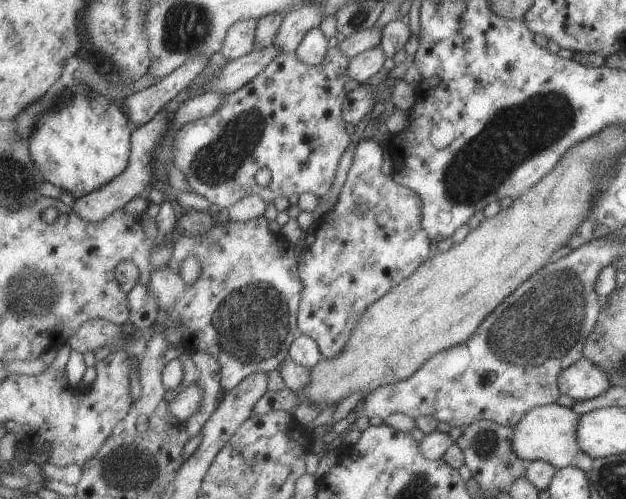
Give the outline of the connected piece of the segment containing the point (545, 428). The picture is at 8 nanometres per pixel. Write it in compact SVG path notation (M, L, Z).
M556 403L532 407L514 426L514 434L510 440L512 450L524 462L544 461L555 469L576 467L587 473L592 464L592 458L580 450L576 442L575 432L578 419L579 415L570 407Z

